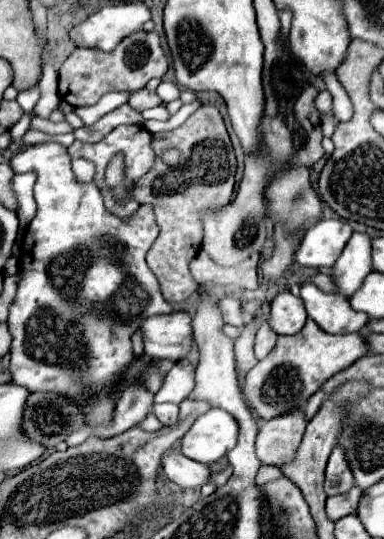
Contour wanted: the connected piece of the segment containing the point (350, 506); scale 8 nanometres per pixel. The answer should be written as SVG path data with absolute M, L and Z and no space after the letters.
M353 487L349 493L345 495L337 495L337 497L329 497L327 499L327 517L331 521L337 521L349 513L355 513L357 511L357 505L359 505L359 499L361 499L361 489L359 487Z

